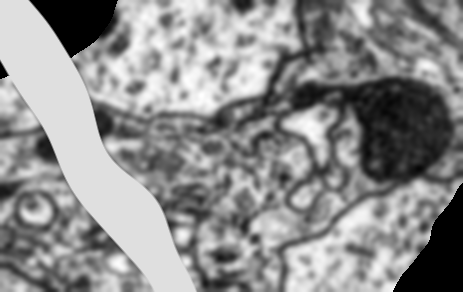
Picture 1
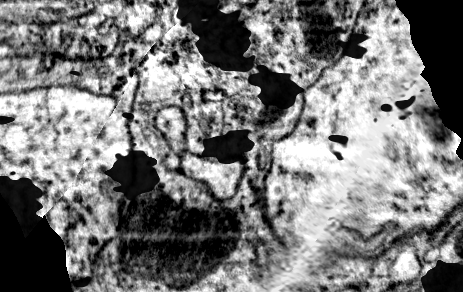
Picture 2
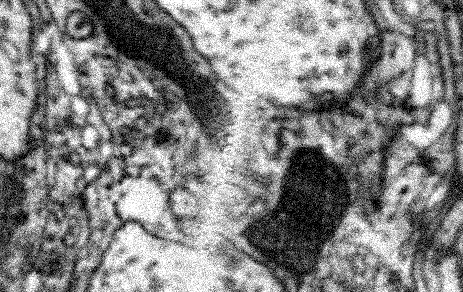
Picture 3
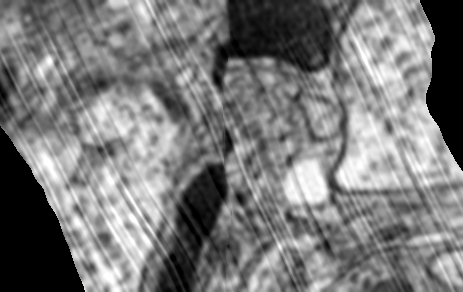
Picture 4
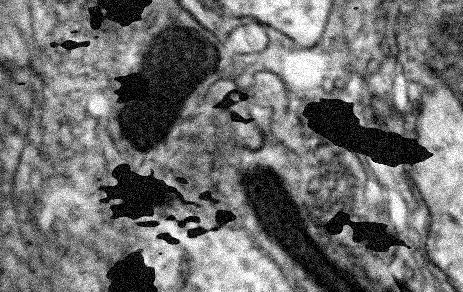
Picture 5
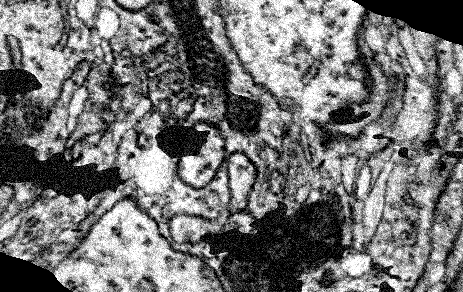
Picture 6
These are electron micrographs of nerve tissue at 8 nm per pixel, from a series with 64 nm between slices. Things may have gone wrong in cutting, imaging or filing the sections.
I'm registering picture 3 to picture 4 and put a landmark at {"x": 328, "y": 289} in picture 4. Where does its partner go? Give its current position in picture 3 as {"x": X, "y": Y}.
{"x": 44, "y": 179}

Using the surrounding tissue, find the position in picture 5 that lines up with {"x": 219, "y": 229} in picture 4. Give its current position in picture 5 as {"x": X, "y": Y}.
{"x": 305, "y": 203}

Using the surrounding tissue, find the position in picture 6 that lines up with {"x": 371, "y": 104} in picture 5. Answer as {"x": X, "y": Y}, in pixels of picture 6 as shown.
{"x": 110, "y": 102}

